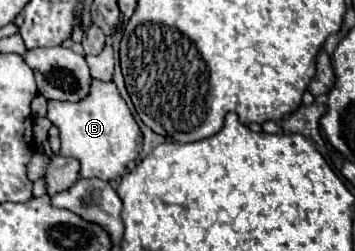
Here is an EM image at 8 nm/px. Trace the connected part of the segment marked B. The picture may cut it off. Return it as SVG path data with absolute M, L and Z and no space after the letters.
M91 79L89 93L77 103L49 101L47 117L59 129L59 153L81 163L81 177L99 177L111 181L119 177L141 151L141 129L113 81Z

